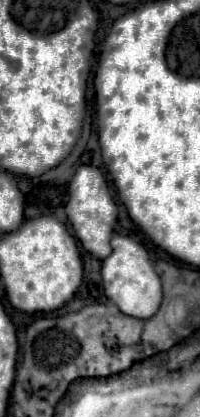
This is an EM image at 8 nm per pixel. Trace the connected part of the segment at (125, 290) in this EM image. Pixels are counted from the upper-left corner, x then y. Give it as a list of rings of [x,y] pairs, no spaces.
[[[113,235],[111,247],[113,253],[103,261],[101,267],[105,295],[129,317],[137,317],[137,319],[153,317],[161,303],[161,281],[153,269],[149,253],[141,243],[133,241],[127,235]]]

